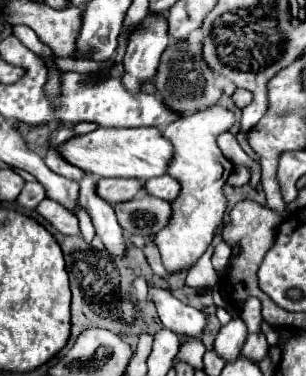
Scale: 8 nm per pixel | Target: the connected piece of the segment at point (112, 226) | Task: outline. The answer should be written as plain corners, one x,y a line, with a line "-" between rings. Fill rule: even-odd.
86,174
82,178
82,182
80,182
80,204
92,216
96,234
104,242
106,250
116,258
124,258
126,256
126,242
122,236
122,228
116,220
116,212
114,212
112,204
104,202
96,194
96,190
94,190
96,182
98,182
98,178
92,174

